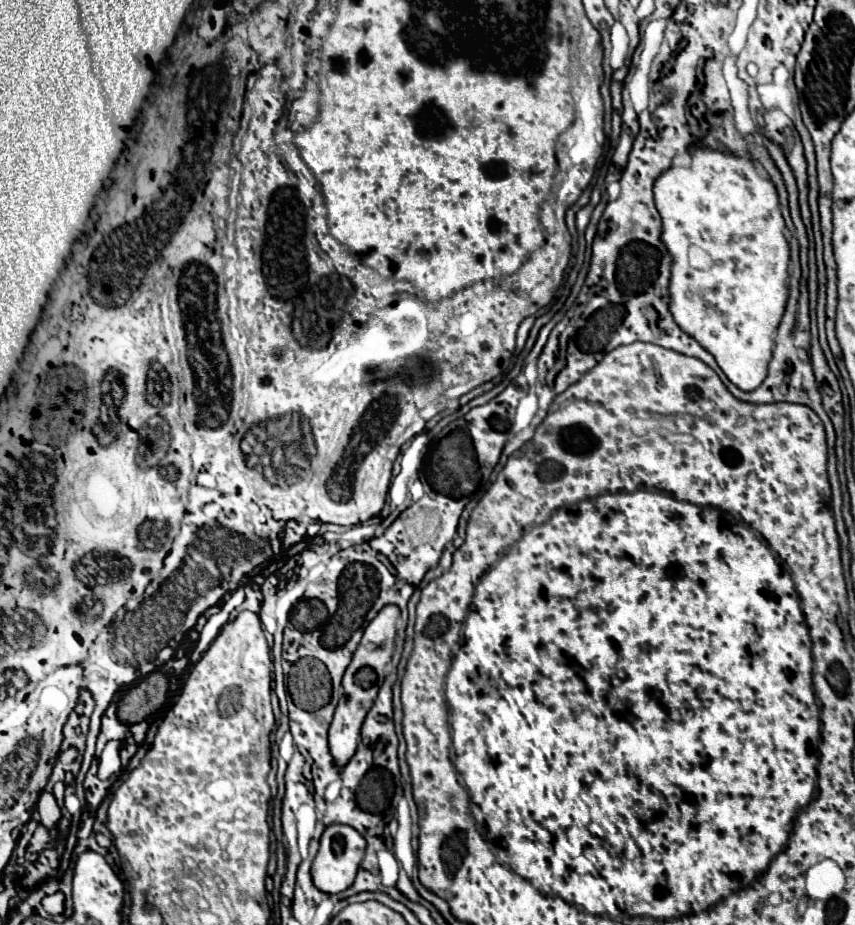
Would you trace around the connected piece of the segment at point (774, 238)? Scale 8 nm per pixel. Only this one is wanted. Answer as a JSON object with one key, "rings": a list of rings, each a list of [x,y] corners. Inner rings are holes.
{"rings":[[[696,146],[692,152],[692,166],[690,168],[670,168],[664,172],[656,184],[654,184],[654,200],[656,208],[662,216],[662,240],[672,254],[672,280],[670,280],[670,312],[678,326],[688,332],[692,338],[696,338],[712,356],[716,358],[718,366],[722,372],[728,376],[730,382],[734,382],[742,390],[756,390],[768,372],[768,362],[772,358],[772,348],[774,348],[774,336],[776,328],[780,324],[780,318],[786,308],[786,298],[788,298],[788,288],[786,288],[786,278],[788,278],[788,262],[790,262],[790,248],[784,236],[784,218],[780,214],[780,204],[778,204],[778,194],[774,190],[774,184],[768,178],[762,178],[750,158],[736,158],[726,152],[716,152],[710,148]]]}

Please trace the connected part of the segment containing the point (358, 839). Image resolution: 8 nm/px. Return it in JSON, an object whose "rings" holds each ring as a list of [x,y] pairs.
{"rings":[[[330,824],[320,838],[320,850],[312,862],[314,886],[326,894],[338,894],[350,888],[364,858],[364,850],[366,850],[366,840],[354,828],[348,828],[344,824]]]}

